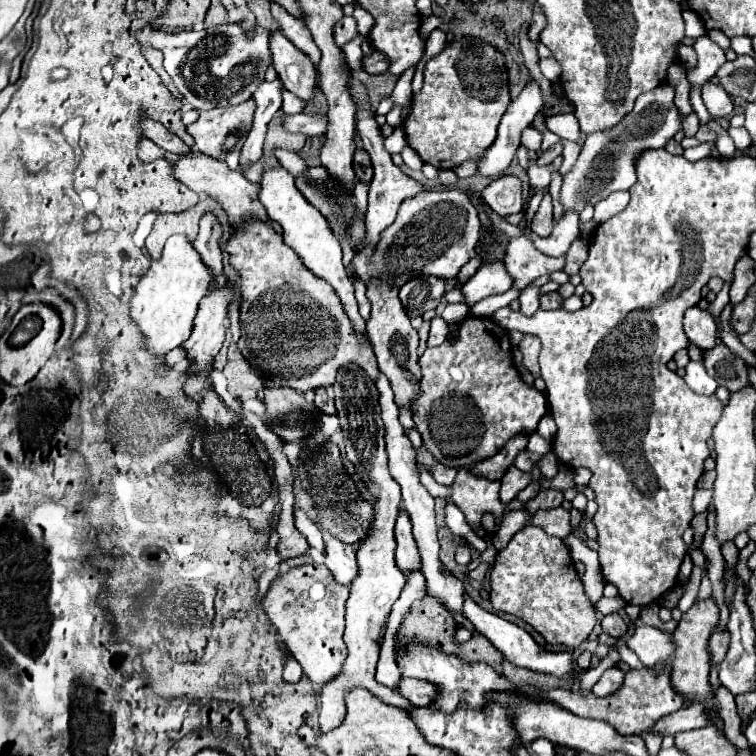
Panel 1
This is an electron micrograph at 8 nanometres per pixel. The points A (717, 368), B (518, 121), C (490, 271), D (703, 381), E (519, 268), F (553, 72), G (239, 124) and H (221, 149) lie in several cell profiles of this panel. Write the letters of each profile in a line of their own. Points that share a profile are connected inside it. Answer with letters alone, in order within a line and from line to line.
A
B
C
D
E
F
G H

